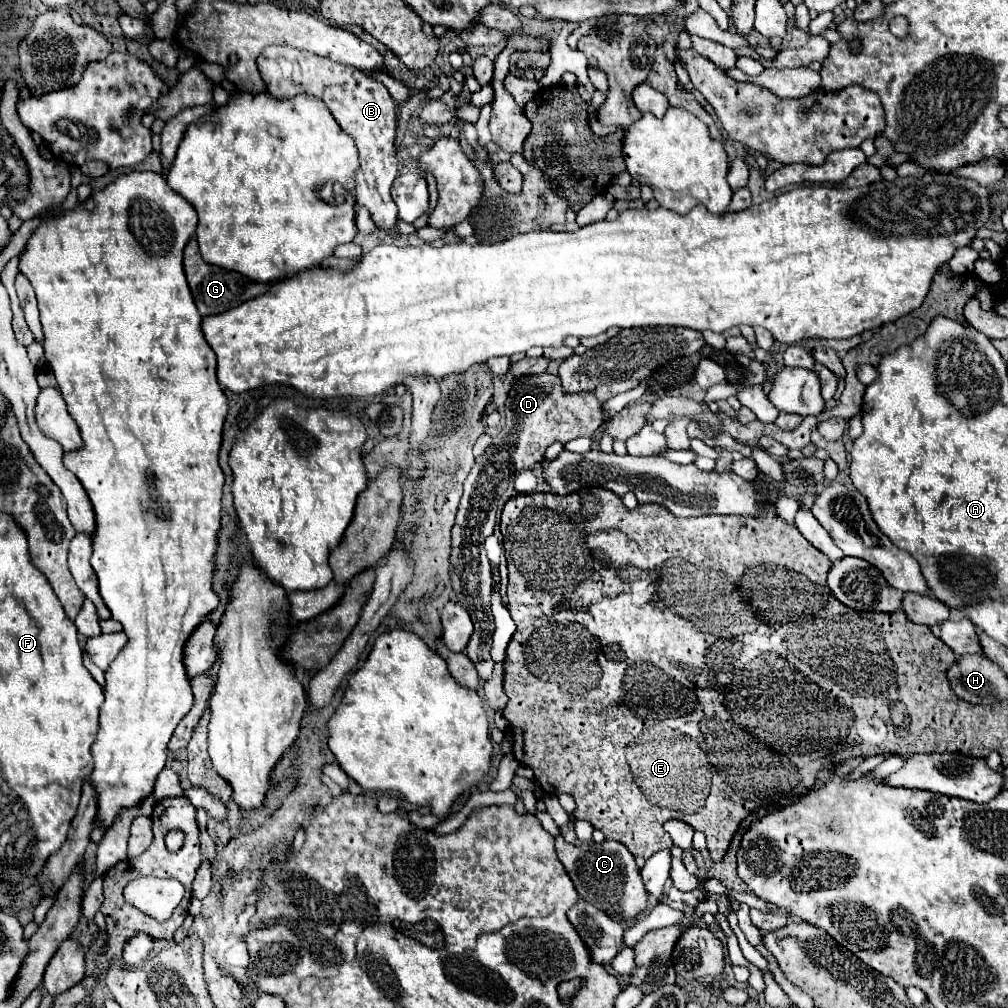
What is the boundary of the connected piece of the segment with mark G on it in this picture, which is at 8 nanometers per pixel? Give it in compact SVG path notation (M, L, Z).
M194 237L188 241L188 245L184 249L184 273L186 273L190 291L194 295L196 307L198 307L198 311L200 311L202 317L224 313L224 311L234 309L236 305L240 305L240 303L256 297L256 295L262 295L264 289L268 291L268 285L266 283L256 283L256 281L250 281L248 277L242 277L240 273L234 273L234 271L228 271L228 269L222 269L222 267L216 267L216 265L206 263L200 257L198 243L196 243Z

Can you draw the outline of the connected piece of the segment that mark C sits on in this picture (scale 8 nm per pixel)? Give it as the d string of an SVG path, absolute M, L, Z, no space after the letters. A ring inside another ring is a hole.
M558 835L556 853L562 865L566 867L566 873L574 881L580 897L590 901L598 909L626 921L636 917L646 907L646 889L644 889L640 871L634 863L634 855L624 845L608 839L604 843L586 841L586 843L570 845L564 841L562 835Z

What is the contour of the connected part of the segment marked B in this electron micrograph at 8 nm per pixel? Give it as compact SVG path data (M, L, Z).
M268 47L258 57L258 69L266 81L268 93L274 99L292 99L292 95L312 95L330 109L336 123L346 131L360 153L360 169L356 173L356 199L360 205L366 205L372 213L374 223L396 235L396 203L392 201L390 187L398 173L394 137L396 137L396 103L390 97L384 83L376 81L368 73L360 73L350 65L340 65L318 57L308 51L290 49L290 47Z

